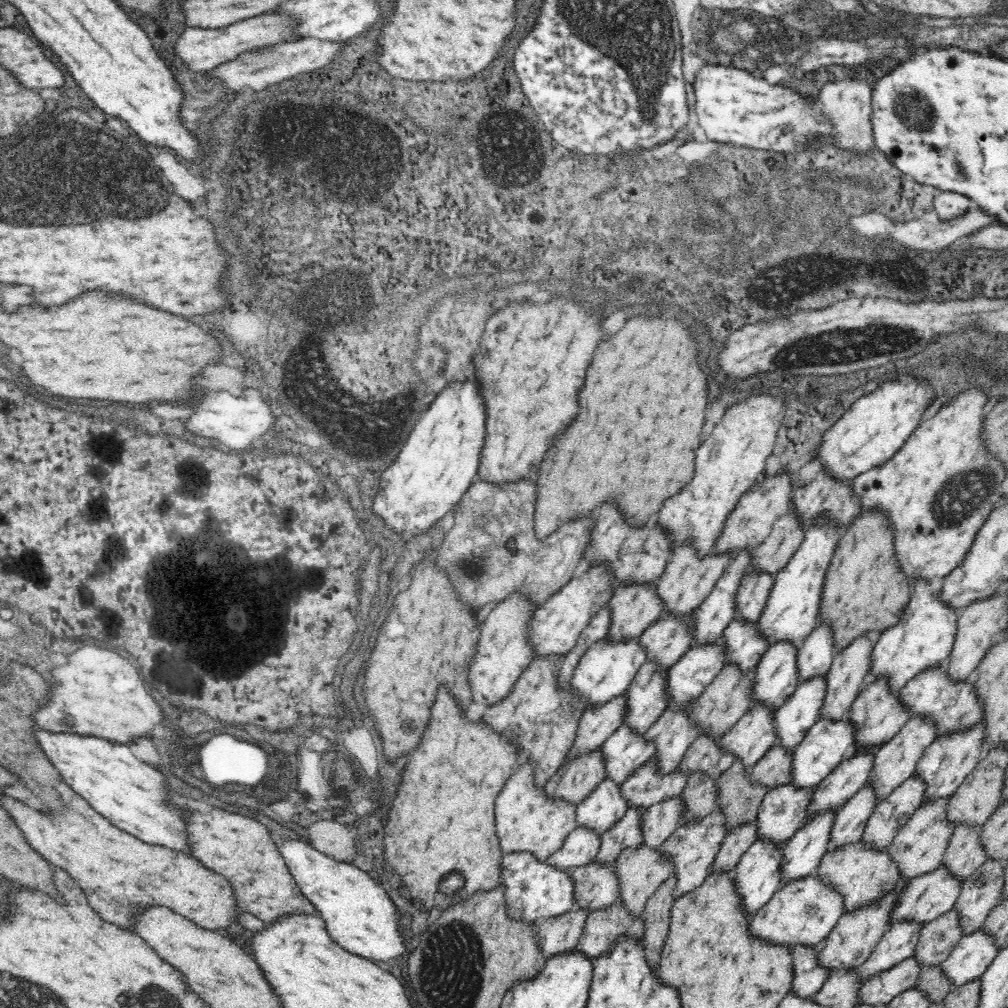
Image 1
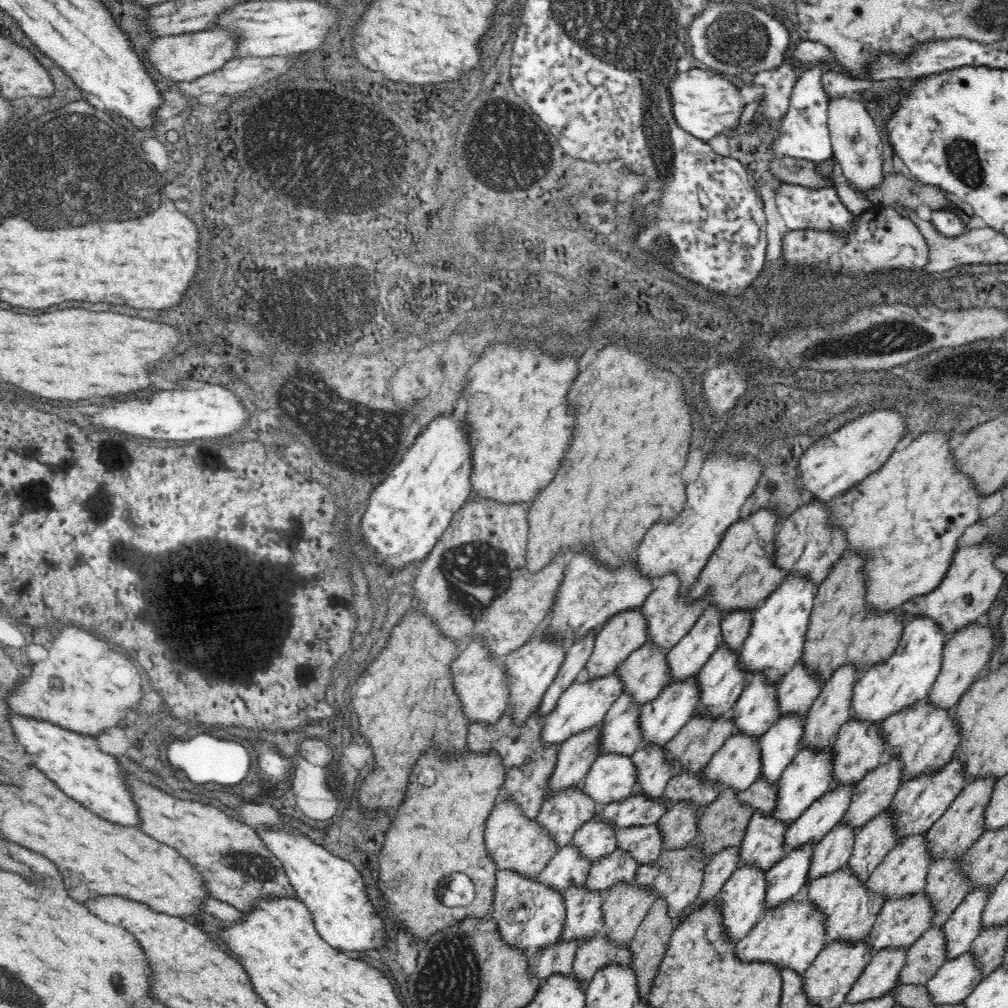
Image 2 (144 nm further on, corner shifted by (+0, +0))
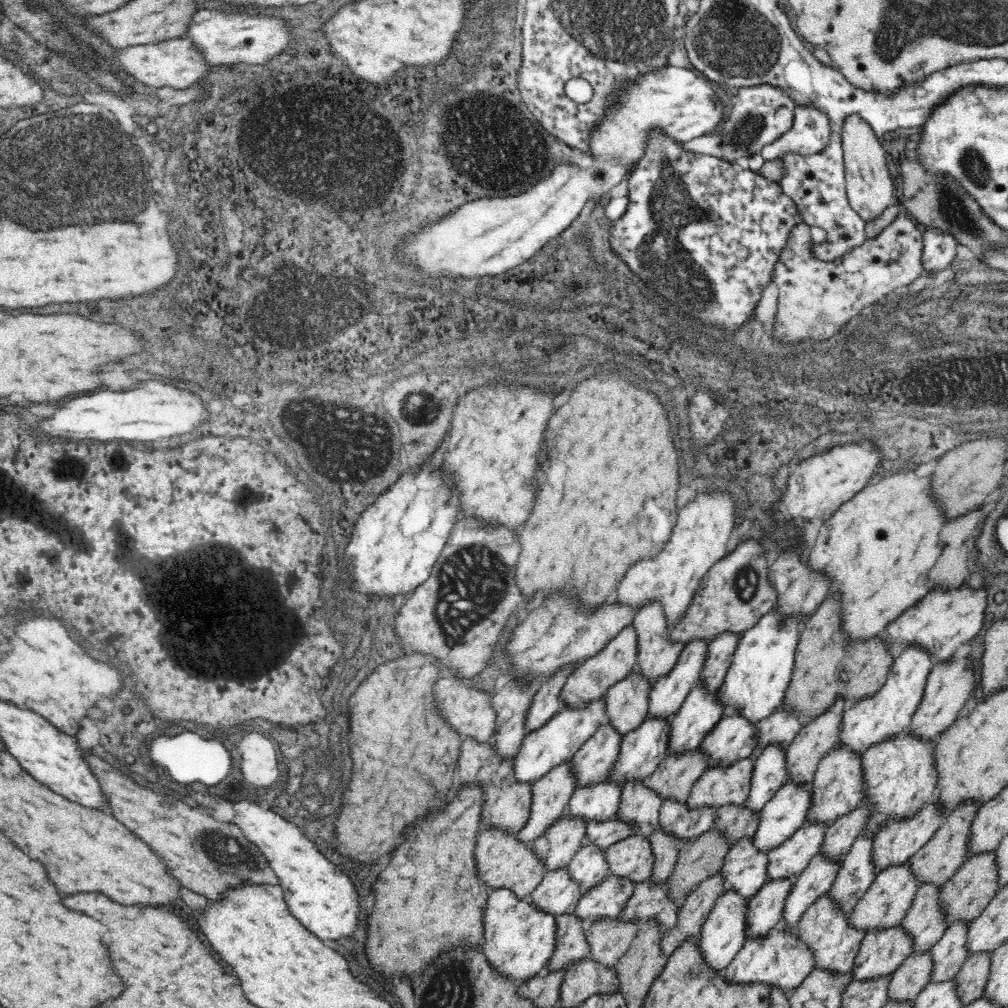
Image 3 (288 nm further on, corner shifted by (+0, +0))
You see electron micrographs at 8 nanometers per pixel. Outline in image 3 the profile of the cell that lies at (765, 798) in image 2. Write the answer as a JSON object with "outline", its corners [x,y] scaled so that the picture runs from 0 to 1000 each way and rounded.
{"outline":[[[738,798],[734,800],[716,800],[714,804],[710,804],[710,812],[706,821],[714,825],[714,829],[718,829],[718,833],[722,835],[722,839],[730,839],[730,835],[736,835],[738,831],[748,831],[750,823],[752,823],[752,808],[746,808]]]}

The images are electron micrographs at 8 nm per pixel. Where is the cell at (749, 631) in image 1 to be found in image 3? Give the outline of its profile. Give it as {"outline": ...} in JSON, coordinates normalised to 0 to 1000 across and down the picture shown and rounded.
{"outline":[[[696,677],[687,683],[677,702],[669,712],[665,712],[665,730],[663,730],[663,748],[681,748],[687,744],[694,744],[696,732],[716,714],[716,698],[712,696],[712,688],[702,688]]]}

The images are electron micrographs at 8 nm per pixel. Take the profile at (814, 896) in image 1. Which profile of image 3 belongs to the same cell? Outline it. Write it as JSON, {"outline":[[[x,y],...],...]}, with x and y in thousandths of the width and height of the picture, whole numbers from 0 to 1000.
{"outline":[[[776,919],[766,921],[762,929],[742,933],[738,940],[730,946],[726,956],[716,964],[718,972],[726,972],[726,976],[762,976],[764,982],[770,980],[776,986],[788,984],[796,974],[810,962],[810,952],[806,942],[794,935],[792,925],[780,925]]]}

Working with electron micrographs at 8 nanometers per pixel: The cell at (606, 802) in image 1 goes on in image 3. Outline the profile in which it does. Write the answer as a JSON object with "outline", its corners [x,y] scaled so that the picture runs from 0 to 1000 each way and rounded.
{"outline":[[[579,837],[575,845],[563,857],[565,871],[575,879],[575,887],[581,889],[583,885],[591,883],[601,869],[605,869],[605,861],[601,857],[601,847],[595,845],[589,837]]]}

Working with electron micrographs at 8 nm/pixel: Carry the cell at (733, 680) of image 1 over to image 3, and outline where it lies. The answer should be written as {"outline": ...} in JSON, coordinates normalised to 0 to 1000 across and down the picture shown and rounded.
{"outline":[[[696,744],[663,748],[639,780],[653,788],[659,796],[667,794],[673,798],[681,798],[687,780],[694,774],[698,766],[702,766],[702,750],[698,750]]]}

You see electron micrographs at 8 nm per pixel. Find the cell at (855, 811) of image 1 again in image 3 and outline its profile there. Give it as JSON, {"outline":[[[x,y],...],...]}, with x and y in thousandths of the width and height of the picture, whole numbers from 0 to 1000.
{"outline":[[[815,847],[804,853],[802,861],[788,873],[788,879],[784,887],[780,889],[778,909],[776,909],[776,921],[780,925],[792,923],[792,917],[798,909],[798,905],[813,891],[817,891],[833,863],[833,855],[819,855]]]}

